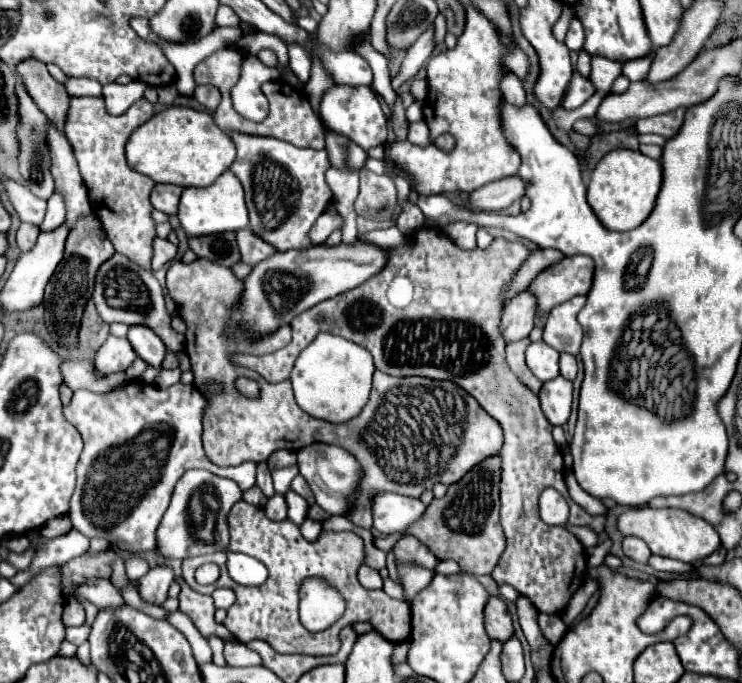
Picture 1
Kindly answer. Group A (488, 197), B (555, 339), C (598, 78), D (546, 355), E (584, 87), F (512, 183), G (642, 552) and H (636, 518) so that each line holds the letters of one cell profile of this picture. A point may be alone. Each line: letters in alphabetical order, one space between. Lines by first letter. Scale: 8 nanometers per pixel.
A F
B
C
D
E
G
H

